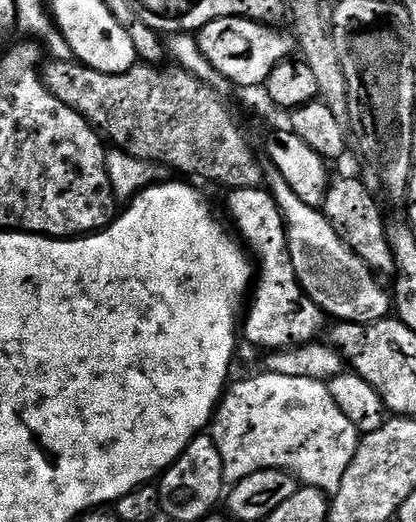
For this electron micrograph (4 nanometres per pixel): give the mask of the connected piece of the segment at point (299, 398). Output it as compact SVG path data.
M259 371L255 377L235 380L222 394L222 400L214 411L212 436L220 447L220 459L224 459L224 475L233 483L265 469L284 469L294 474L302 485L311 485L328 495L340 487L352 455L356 455L360 434L348 415L336 407L327 382L316 379L291 379L288 375L272 375Z

